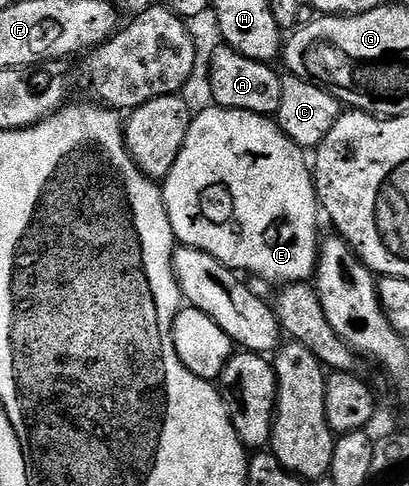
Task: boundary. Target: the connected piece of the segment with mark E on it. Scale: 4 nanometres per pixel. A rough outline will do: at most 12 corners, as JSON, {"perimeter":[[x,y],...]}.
{"perimeter":[[197,110],[162,181],[176,243],[268,283],[315,276],[305,148]]}

